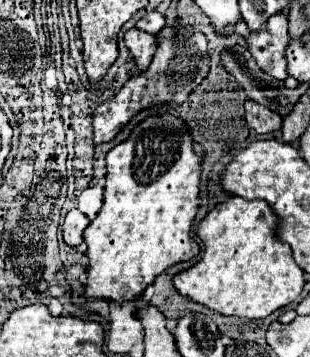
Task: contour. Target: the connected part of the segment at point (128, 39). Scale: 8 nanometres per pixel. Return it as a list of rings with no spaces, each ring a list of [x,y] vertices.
[[[131,28],[131,30],[125,32],[125,44],[131,50],[133,60],[137,62],[139,72],[147,70],[149,64],[151,64],[153,54],[157,50],[157,38],[153,34],[147,34],[147,32],[141,32],[137,28]]]

